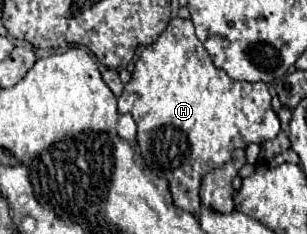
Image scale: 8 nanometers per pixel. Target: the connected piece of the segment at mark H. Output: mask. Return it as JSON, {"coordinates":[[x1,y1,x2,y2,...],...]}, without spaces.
{"coordinates":[[175,17,159,39,145,47,139,61,135,63,131,81,125,85,119,97,119,113,131,113,137,123,137,143,143,161,151,173,167,179,173,203,195,217,201,211,197,189,209,169,217,169,231,159,235,149,245,149,249,143,263,143,275,139,279,133,279,119,271,109,271,95,263,81,233,81,223,69,213,65,213,59,195,35,191,19]]}

